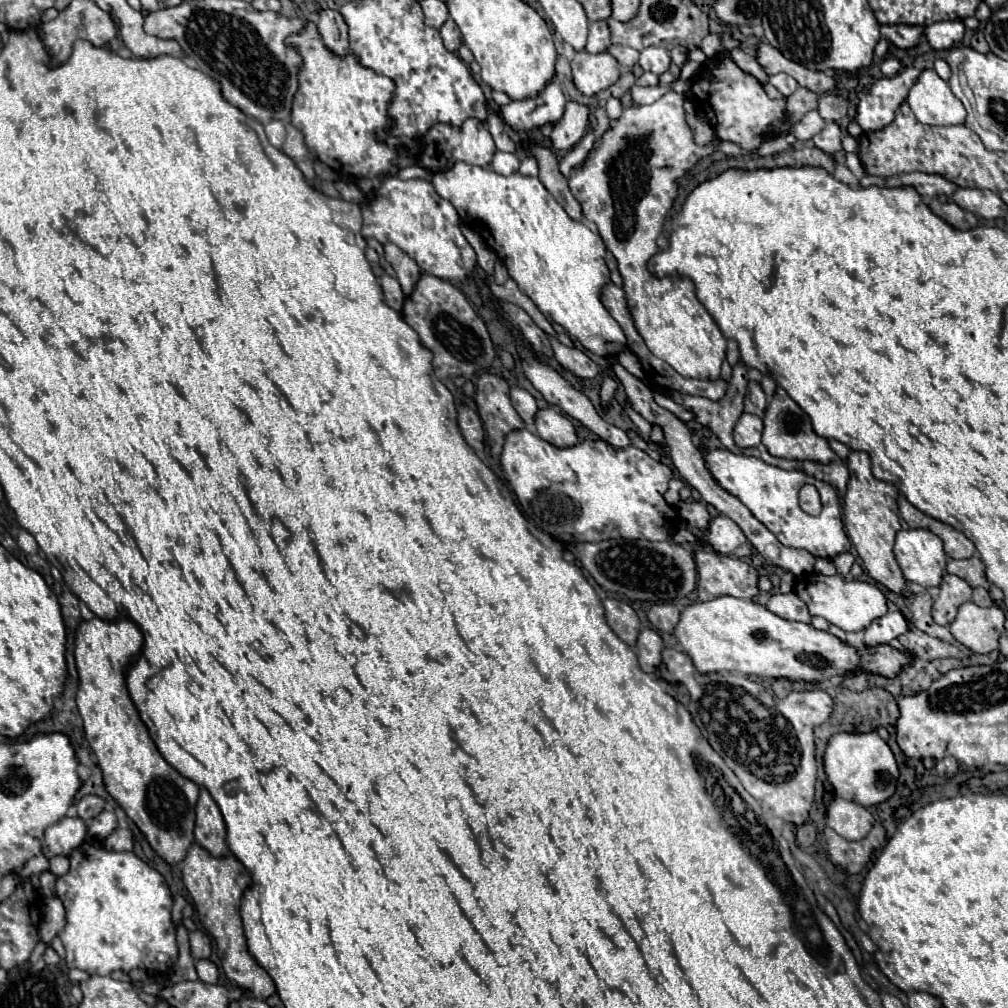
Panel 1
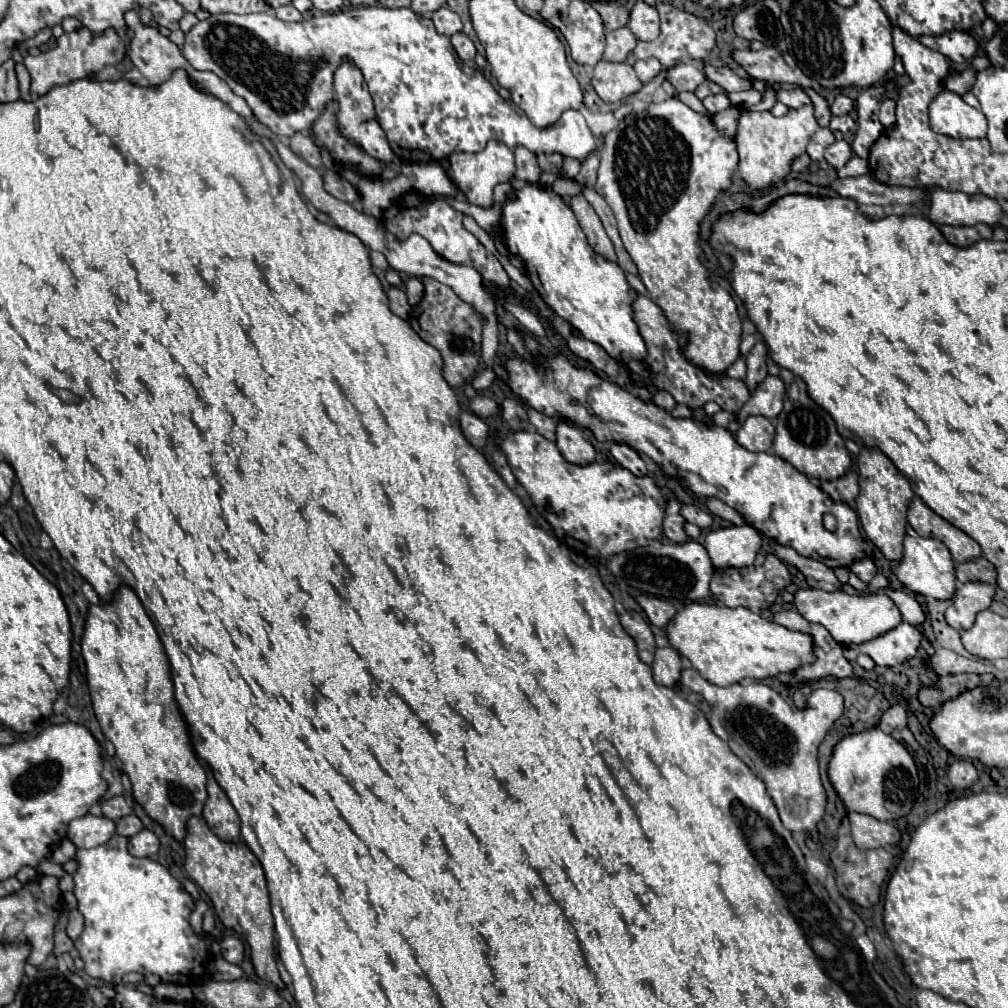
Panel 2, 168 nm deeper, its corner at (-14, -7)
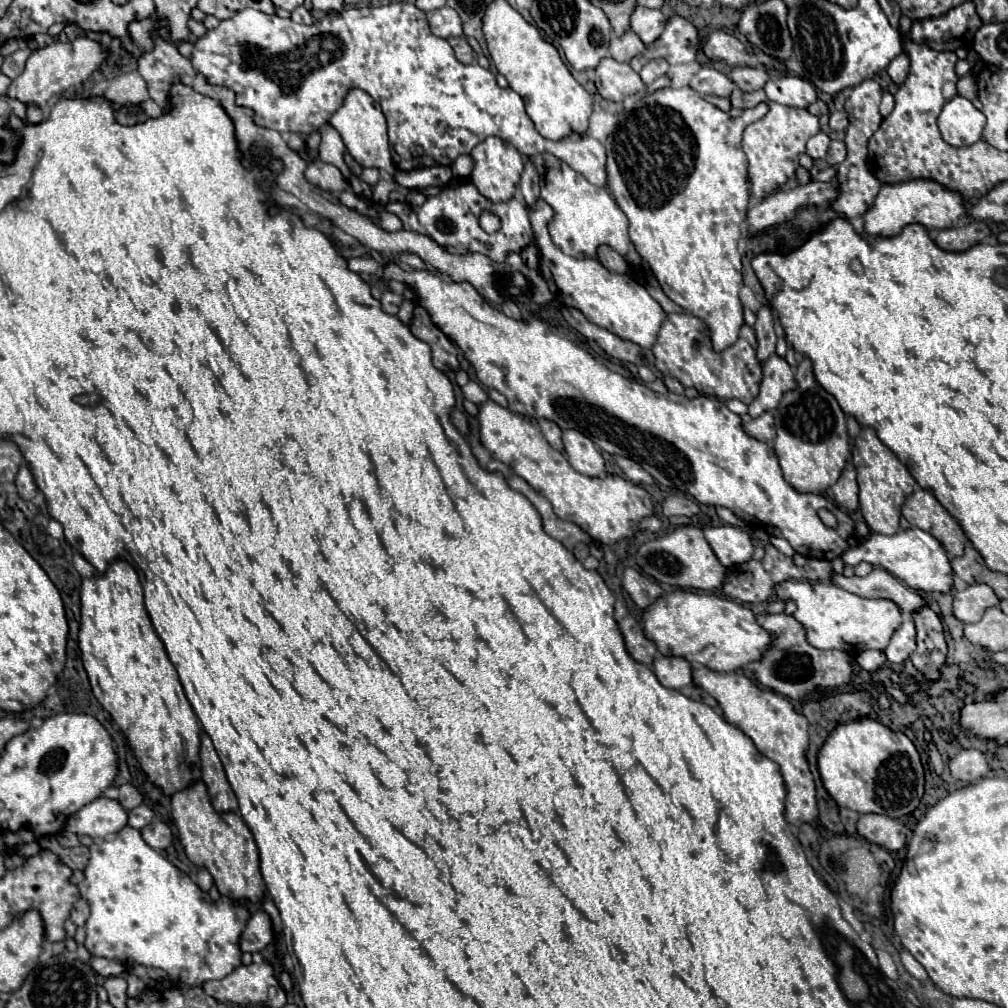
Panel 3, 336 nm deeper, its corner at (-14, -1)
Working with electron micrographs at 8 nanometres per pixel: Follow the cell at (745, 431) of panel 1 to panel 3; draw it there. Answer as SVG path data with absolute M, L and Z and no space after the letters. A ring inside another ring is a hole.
M762 413L760 417L752 419L750 423L744 425L744 431L746 431L750 437L758 439L758 441L764 441L764 443L774 441L776 429L774 429L774 417L772 417L772 413Z

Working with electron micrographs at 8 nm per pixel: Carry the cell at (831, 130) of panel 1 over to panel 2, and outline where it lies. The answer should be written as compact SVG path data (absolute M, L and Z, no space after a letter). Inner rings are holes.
M838 139L836 143L832 143L828 149L826 149L826 161L834 167L834 169L840 169L842 165L846 165L846 161L852 157L852 149L850 145L844 141L844 139Z

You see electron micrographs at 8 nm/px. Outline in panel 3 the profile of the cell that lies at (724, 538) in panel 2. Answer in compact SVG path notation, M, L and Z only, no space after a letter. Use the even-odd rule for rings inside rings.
M732 525L706 527L704 537L724 567L740 565L752 559L754 545L752 545L752 529L748 527L746 529Z

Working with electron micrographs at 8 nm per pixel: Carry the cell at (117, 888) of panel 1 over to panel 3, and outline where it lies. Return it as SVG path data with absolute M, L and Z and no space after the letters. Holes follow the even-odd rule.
M126 825L114 839L96 841L90 847L90 861L78 889L90 905L84 947L94 957L158 967L186 985L222 979L240 967L238 937L250 917L248 909L234 901L230 907L228 897L210 903L208 893L146 845L138 829Z

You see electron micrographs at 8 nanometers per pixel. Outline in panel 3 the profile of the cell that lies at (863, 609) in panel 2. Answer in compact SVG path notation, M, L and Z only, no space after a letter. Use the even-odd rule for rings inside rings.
M784 581L776 585L780 599L794 599L798 609L794 617L806 627L808 641L818 649L846 649L856 655L864 649L880 649L888 645L888 637L900 627L900 607L890 599L864 599L836 587L832 583Z

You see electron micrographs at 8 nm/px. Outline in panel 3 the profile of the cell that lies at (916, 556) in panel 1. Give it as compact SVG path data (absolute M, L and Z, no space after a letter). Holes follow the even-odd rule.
M918 527L898 531L896 535L890 537L872 533L872 537L868 537L868 541L864 541L862 545L858 545L856 549L848 549L848 553L842 555L842 561L846 565L858 565L862 561L868 561L874 567L886 569L888 573L892 573L894 577L898 577L916 591L948 593L952 589L952 565L946 555L946 549L940 545L936 537Z

